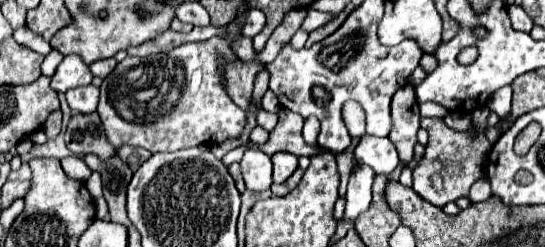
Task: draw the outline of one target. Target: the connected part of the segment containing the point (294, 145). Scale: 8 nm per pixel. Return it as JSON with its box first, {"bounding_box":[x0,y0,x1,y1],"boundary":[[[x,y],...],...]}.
{"bounding_box":[248,110,322,156],"boundary":[[[280,110],[280,120],[278,126],[270,132],[270,140],[264,146],[258,144],[248,144],[248,148],[258,148],[266,152],[268,156],[276,152],[292,152],[296,156],[316,156],[322,152],[320,146],[310,146],[302,138],[302,116],[290,112],[290,110]]]}

